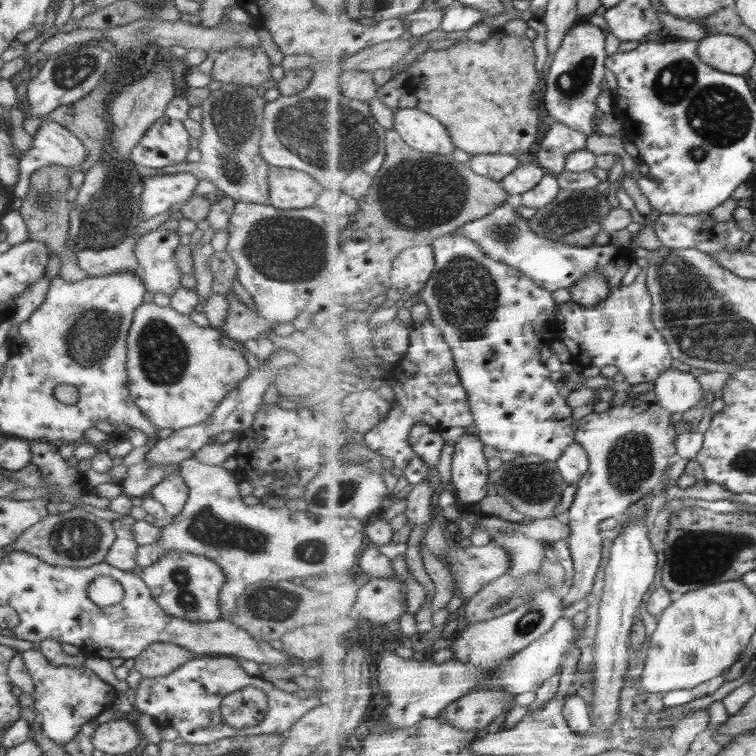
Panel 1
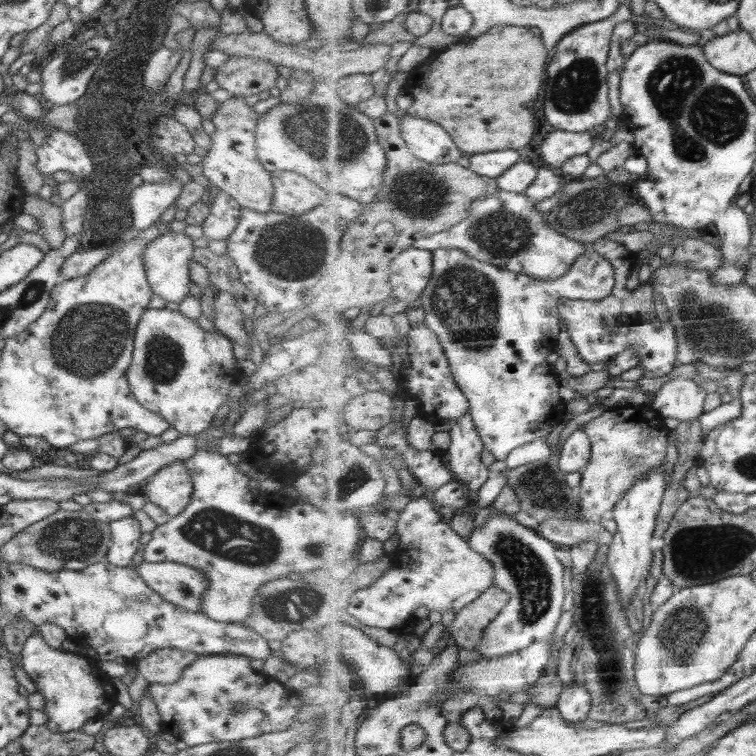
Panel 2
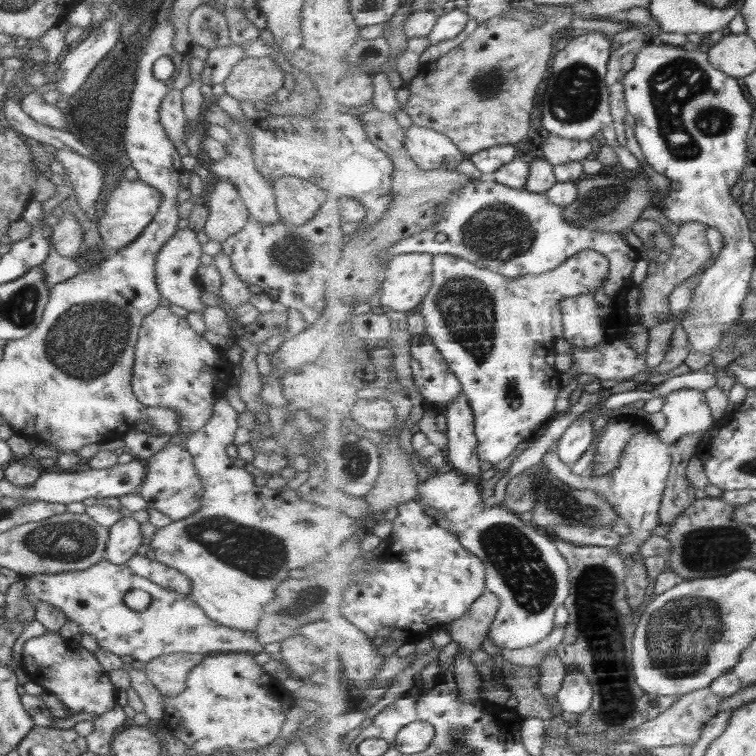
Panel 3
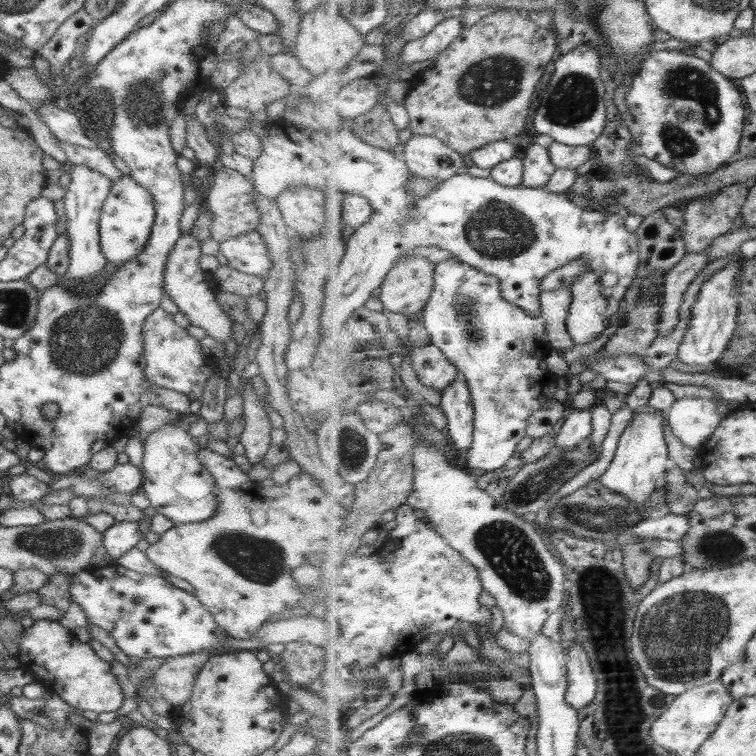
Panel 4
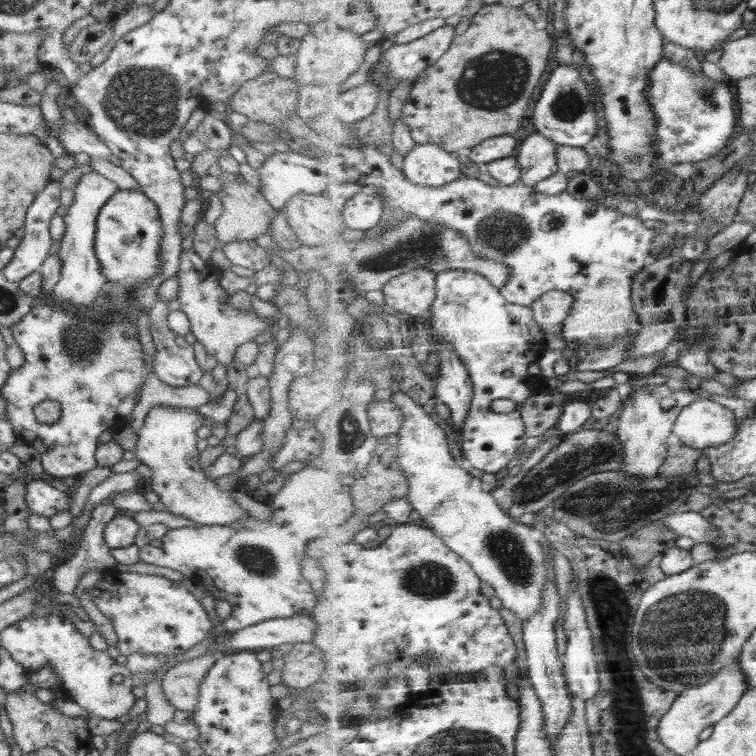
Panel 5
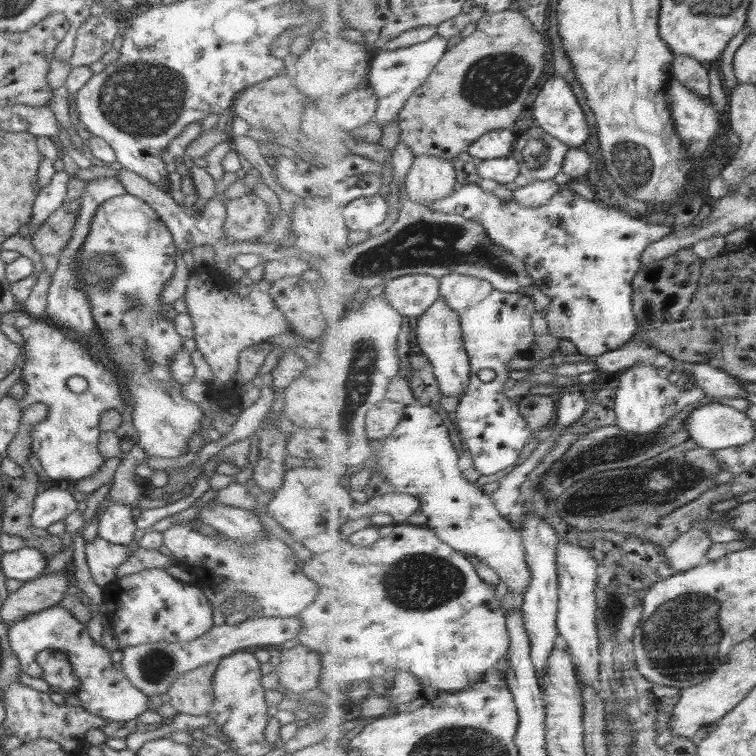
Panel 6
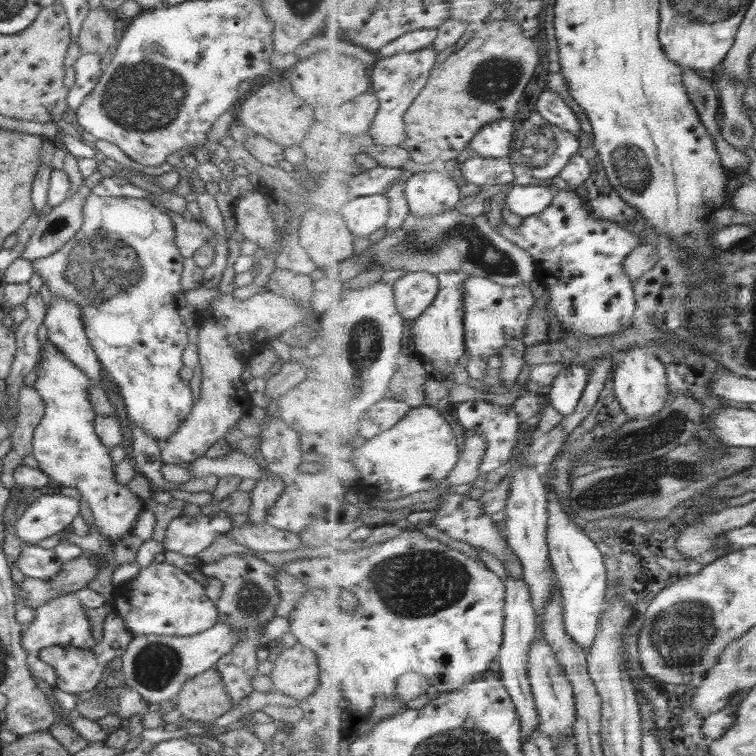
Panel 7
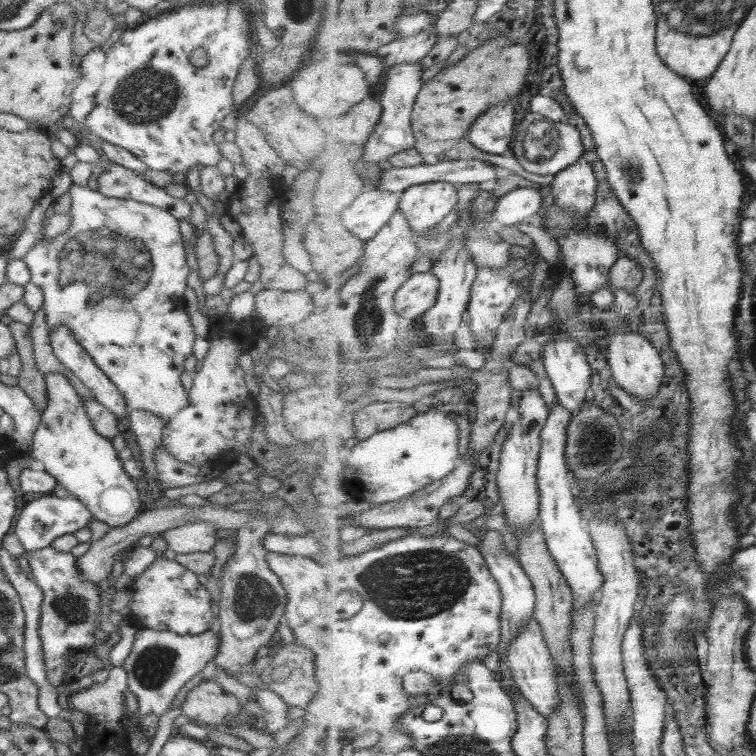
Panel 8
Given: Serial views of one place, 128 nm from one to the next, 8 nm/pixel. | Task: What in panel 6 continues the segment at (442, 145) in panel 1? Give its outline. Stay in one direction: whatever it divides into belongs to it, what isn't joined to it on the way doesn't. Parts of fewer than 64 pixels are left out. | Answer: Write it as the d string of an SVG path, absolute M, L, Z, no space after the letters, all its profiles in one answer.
M424 154L416 158L407 178L407 190L414 202L425 205L444 200L460 186L452 160Z

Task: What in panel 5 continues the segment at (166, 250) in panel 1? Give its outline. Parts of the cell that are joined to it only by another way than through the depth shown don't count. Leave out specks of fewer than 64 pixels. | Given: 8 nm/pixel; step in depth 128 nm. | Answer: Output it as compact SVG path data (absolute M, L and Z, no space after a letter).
M193 248L183 250L180 254L178 268L178 302L180 309L190 321L191 334L195 340L210 354L216 363L228 367L235 360L236 348L254 341L255 338L269 328L269 320L259 316L255 311L242 312L228 303L231 293L220 287L219 269L206 265L205 261L194 252Z

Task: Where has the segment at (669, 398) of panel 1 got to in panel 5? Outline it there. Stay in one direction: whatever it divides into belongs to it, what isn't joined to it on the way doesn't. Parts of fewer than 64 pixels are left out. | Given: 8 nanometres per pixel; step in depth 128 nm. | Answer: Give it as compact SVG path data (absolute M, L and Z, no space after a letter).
M700 400L687 407L674 425L674 434L680 442L707 450L712 446L722 446L734 440L740 432L738 415L712 400Z

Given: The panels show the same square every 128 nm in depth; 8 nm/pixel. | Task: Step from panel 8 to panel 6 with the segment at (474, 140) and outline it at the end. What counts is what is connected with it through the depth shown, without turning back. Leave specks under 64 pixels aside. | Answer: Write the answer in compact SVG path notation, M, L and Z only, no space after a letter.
M494 129L488 135L478 140L470 147L469 154L475 159L497 159L498 157L510 157L516 144L516 134L513 129Z

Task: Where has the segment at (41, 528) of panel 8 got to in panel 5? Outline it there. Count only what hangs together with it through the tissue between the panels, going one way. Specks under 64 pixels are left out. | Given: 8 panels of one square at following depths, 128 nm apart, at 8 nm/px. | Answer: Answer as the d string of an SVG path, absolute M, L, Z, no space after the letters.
M44 480L28 482L26 503L34 514L50 518L56 512L70 510L71 502L65 492L56 489Z

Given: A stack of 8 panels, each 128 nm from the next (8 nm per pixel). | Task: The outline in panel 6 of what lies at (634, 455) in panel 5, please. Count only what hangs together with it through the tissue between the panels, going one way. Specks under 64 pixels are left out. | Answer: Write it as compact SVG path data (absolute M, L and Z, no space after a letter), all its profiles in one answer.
M640 362L630 369L621 372L617 377L620 381L616 406L617 424L630 432L644 434L644 436L654 433L662 425L670 422L676 414L683 412L689 406L690 396L697 402L704 400L704 398L715 398L719 403L734 406L742 411L747 411L748 408L755 404L750 400L742 398L712 397L699 385L695 385L692 391L687 388L680 388L668 380L661 366L655 366L652 362Z

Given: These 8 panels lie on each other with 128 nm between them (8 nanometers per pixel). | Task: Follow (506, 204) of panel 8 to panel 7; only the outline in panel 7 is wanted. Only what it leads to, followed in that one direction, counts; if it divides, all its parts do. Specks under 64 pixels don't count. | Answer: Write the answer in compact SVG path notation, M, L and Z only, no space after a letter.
M515 184L508 192L507 204L511 212L524 218L544 212L554 202L556 192L552 186Z

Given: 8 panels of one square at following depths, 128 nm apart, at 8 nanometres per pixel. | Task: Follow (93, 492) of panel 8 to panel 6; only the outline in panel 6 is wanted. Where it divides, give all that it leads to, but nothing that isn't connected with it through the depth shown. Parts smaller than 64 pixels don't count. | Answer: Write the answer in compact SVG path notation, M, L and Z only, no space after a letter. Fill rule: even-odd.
M23 311L17 315L16 329L24 339L22 348L27 350L27 363L22 369L23 383L26 388L26 395L19 401L20 410L38 402L48 408L48 417L38 424L32 426L32 452L38 456L44 477L48 480L67 480L75 483L80 480L94 476L94 474L105 464L105 458L97 452L98 428L102 411L110 408L121 411L124 408L124 401L120 396L120 372L111 372L99 362L95 362L89 354L88 344L78 343L71 337L64 335L61 330L55 328L51 321L38 320L25 314ZM71 376L82 376L88 382L88 388L82 394L74 394L69 390L68 378ZM104 501L98 511L98 536L115 545L128 545L137 529L132 517L133 505Z

